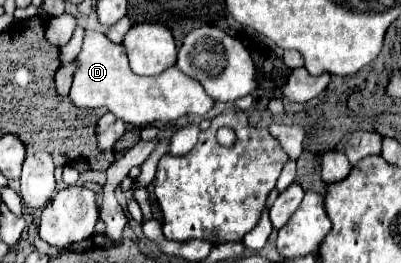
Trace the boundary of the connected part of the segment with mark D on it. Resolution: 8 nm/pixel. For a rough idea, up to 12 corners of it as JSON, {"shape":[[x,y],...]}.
{"shape":[[86,31],[70,89],[144,127],[214,103],[176,67],[140,77],[124,45]]}

